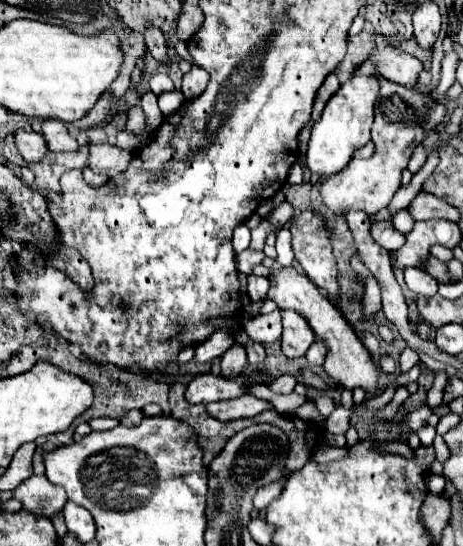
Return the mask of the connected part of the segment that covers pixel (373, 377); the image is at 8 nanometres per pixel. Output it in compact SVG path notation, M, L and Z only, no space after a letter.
M273 267L273 273L269 275L269 283L271 283L271 287L269 287L267 299L275 301L279 309L293 309L293 311L303 313L303 317L315 331L315 337L327 345L327 357L323 363L325 373L343 389L361 387L365 393L377 395L379 393L377 365L373 363L373 359L371 359L369 351L363 347L363 343L357 339L357 335L351 329L351 325L347 323L347 319L327 299L327 295L315 283L311 283L311 279L307 275L303 275L295 267Z

